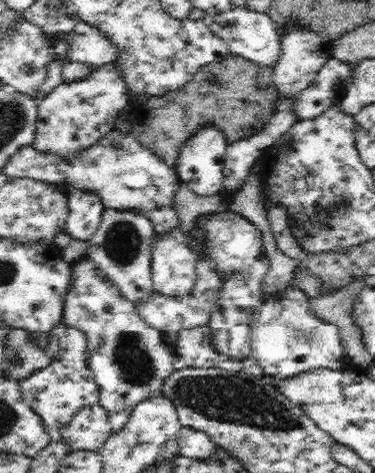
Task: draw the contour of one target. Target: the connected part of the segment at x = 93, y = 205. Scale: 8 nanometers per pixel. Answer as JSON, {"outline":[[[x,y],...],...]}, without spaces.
{"outline":[[[72,190],[69,194],[70,212],[65,234],[74,241],[88,242],[94,238],[106,210],[100,197],[94,193]]]}

